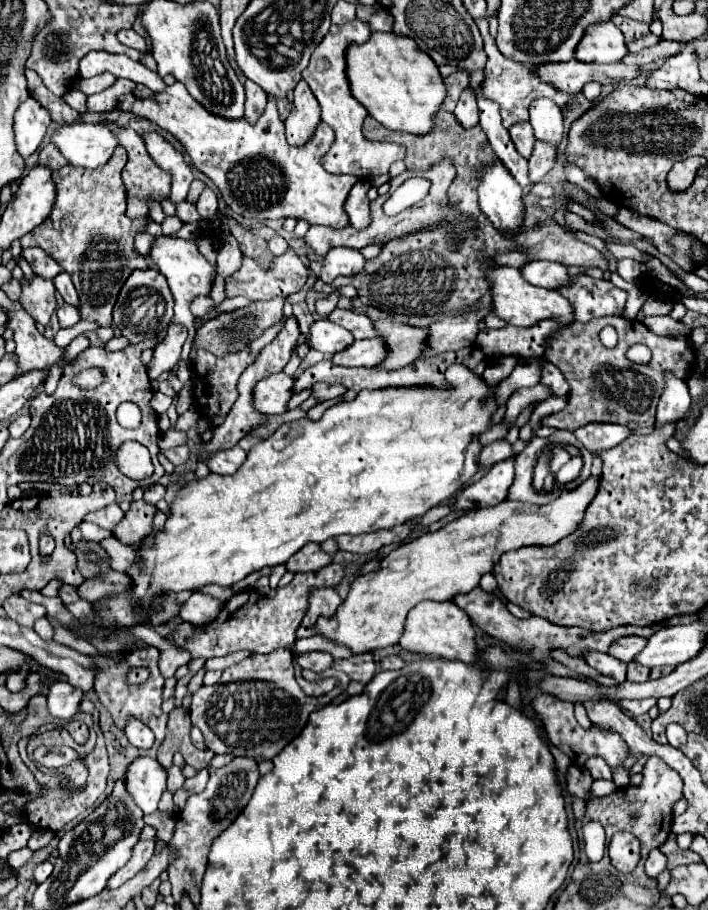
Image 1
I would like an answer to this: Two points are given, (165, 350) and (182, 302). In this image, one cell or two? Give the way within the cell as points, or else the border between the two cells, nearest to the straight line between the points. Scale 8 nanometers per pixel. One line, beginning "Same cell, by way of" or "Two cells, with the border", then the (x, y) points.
Two cells, with the border (158, 343), (164, 341), (170, 326), (181, 325), (185, 327), (188, 332), (188, 339), (183, 345), (179, 361)

